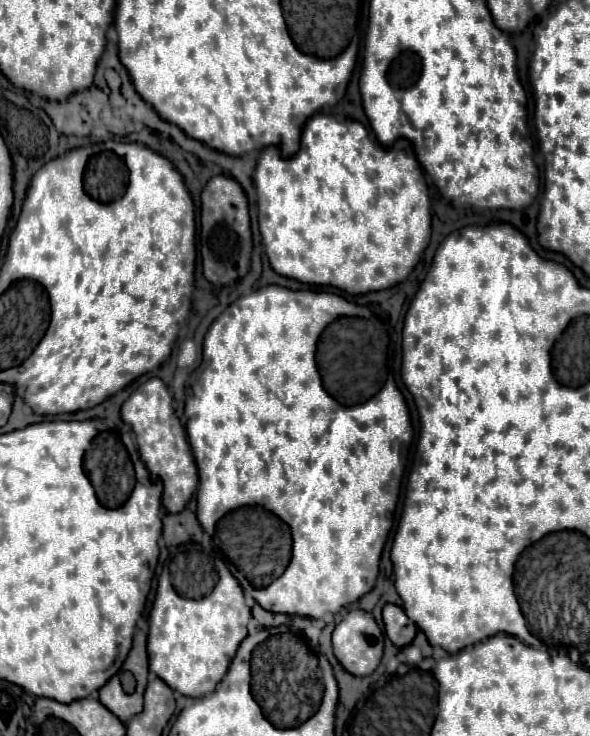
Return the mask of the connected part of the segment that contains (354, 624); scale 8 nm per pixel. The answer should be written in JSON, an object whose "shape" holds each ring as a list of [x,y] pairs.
{"shape":[[[355,609],[333,631],[333,649],[339,663],[353,675],[373,673],[383,657],[383,631],[371,613]]]}

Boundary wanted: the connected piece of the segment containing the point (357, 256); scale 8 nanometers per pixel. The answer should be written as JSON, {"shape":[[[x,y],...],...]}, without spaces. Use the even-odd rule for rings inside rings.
{"shape":[[[315,113],[313,117],[307,119],[307,123],[303,127],[303,133],[301,133],[299,151],[291,157],[281,157],[277,147],[265,147],[261,151],[261,157],[259,157],[259,163],[257,163],[257,169],[255,169],[255,187],[257,187],[257,193],[259,193],[259,199],[257,199],[259,231],[261,231],[271,267],[279,275],[293,277],[293,279],[297,279],[301,283],[307,283],[307,285],[331,285],[331,287],[337,287],[337,289],[341,289],[345,293],[351,293],[351,295],[361,295],[361,293],[381,291],[381,289],[393,287],[393,285],[401,283],[413,271],[413,267],[419,263],[421,253],[425,251],[425,247],[429,245],[429,239],[431,239],[429,187],[425,183],[423,169],[421,169],[421,165],[415,157],[413,143],[409,139],[399,139],[391,147],[385,147],[379,141],[373,141],[369,137],[369,131],[365,129],[365,125],[361,125],[359,121],[353,121],[353,119],[337,121],[335,117]]]}

